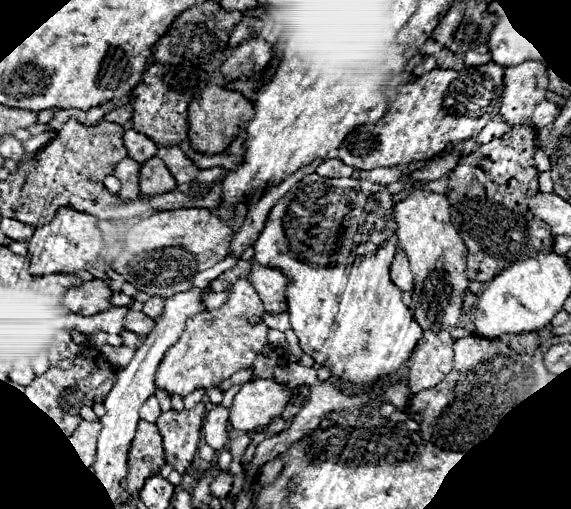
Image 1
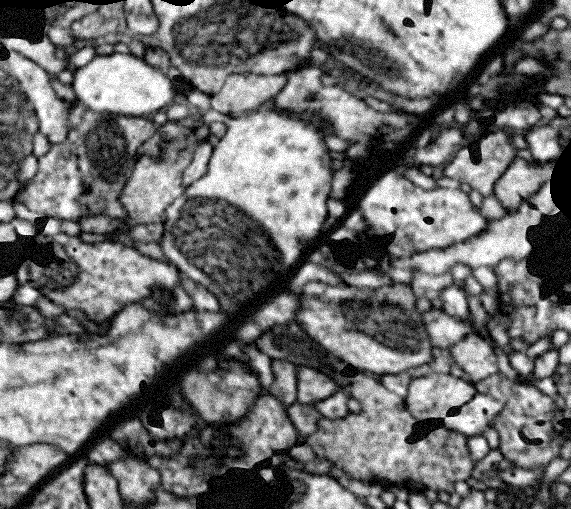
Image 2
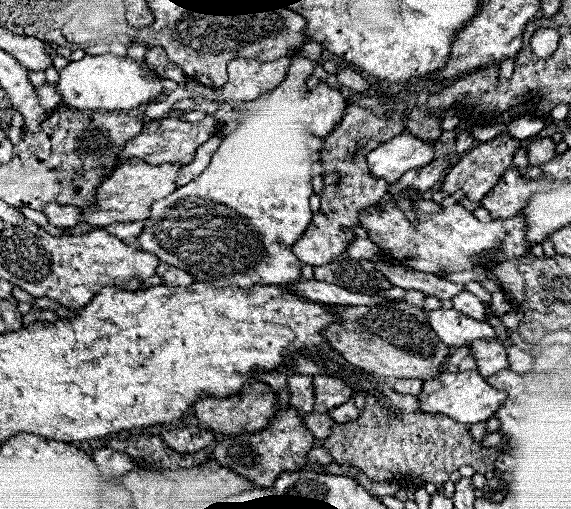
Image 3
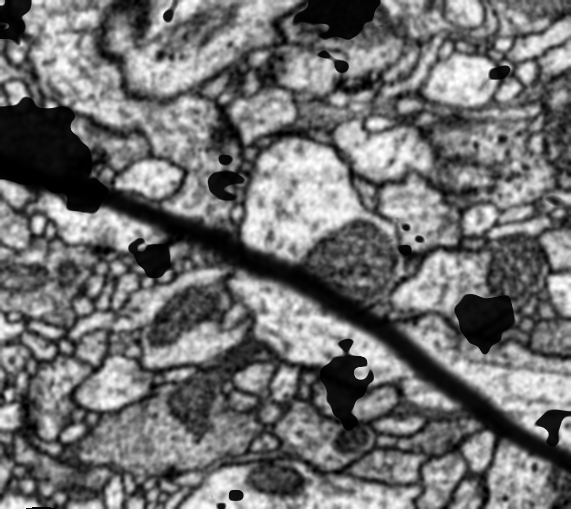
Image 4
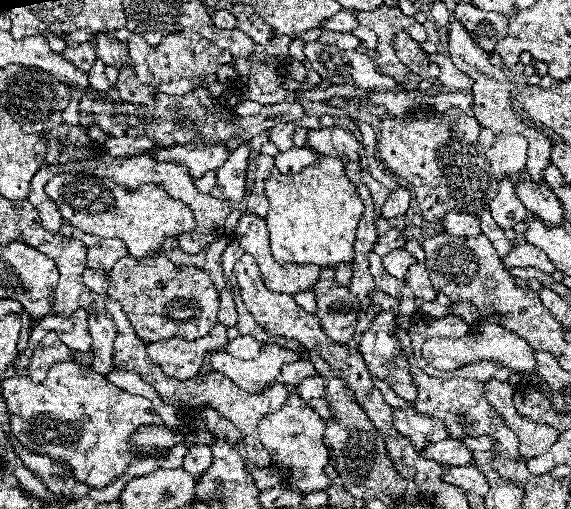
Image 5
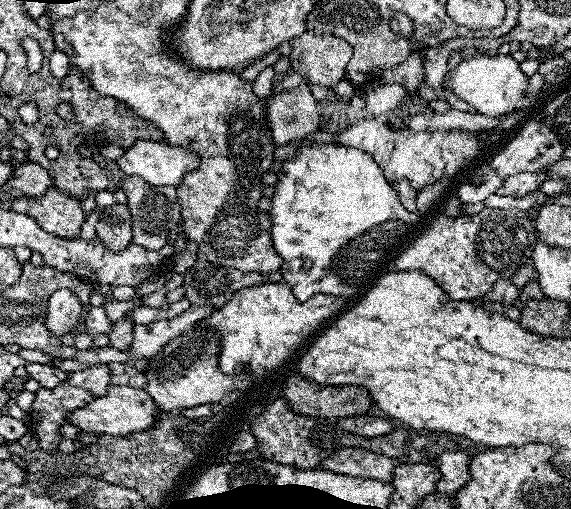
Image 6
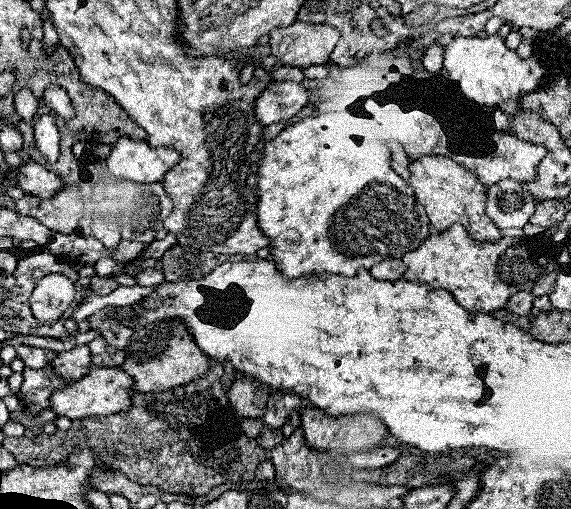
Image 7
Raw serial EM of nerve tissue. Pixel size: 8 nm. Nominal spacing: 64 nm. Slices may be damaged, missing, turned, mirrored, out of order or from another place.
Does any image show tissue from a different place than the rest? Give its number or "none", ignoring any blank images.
5

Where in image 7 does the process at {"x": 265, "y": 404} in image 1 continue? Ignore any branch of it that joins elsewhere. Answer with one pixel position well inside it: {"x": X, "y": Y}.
{"x": 139, "y": 163}

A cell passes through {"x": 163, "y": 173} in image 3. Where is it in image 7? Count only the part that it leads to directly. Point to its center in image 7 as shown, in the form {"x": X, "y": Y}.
{"x": 447, "y": 192}

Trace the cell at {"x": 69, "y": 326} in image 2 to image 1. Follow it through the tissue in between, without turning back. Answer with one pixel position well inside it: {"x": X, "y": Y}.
{"x": 421, "y": 64}

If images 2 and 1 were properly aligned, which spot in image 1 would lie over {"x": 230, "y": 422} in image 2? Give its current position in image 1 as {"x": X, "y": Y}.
{"x": 194, "y": 94}

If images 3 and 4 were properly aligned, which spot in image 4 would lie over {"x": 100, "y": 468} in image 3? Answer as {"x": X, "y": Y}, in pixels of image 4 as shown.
{"x": 492, "y": 450}

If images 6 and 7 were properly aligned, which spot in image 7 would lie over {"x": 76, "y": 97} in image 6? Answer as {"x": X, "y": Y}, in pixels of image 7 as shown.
{"x": 67, "y": 86}

